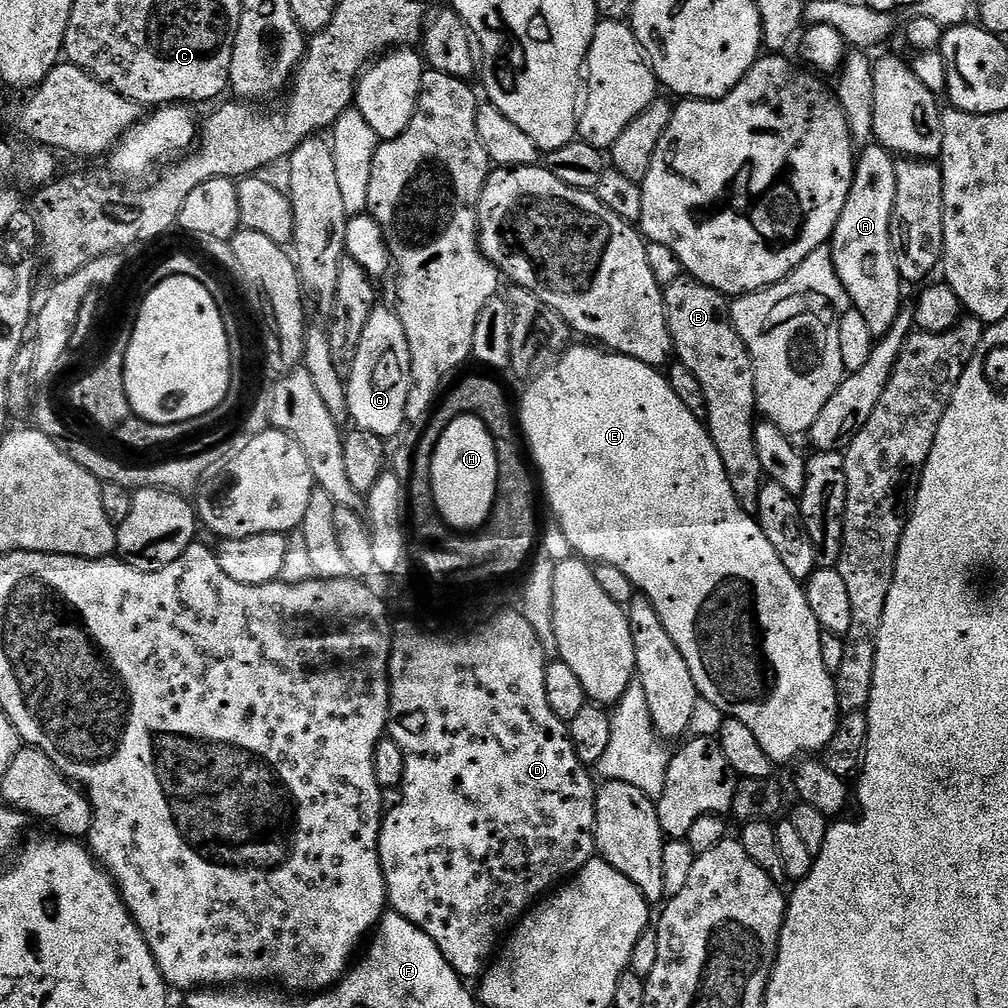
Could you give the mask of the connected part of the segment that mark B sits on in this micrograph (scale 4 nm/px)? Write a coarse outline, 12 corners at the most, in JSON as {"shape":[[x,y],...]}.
{"shape":[[682,274],[663,289],[675,359],[706,394],[730,486],[756,515],[766,477],[748,348],[729,297]]}

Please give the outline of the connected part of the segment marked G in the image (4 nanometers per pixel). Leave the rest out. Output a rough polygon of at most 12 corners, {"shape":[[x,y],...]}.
{"shape":[[377,306],[346,377],[351,423],[406,428],[406,330]]}

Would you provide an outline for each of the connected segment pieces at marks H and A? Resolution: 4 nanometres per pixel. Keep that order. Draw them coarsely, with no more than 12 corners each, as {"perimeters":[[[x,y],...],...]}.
{"perimeters":[[[454,418],[432,459],[449,529],[483,529],[498,486],[497,439]],[[859,149],[830,241],[874,338],[902,310],[890,234],[893,153]]]}

